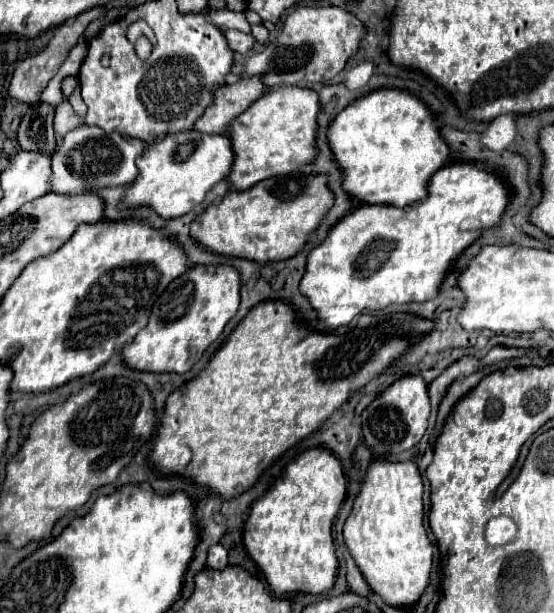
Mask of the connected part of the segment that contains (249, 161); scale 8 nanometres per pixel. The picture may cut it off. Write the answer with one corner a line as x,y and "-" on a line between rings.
279,86
265,92
255,100
241,116
229,122
229,138
235,152
235,160
227,182
233,190
247,190
257,182
295,172
297,168
315,160
315,130
319,114
319,96
309,88

